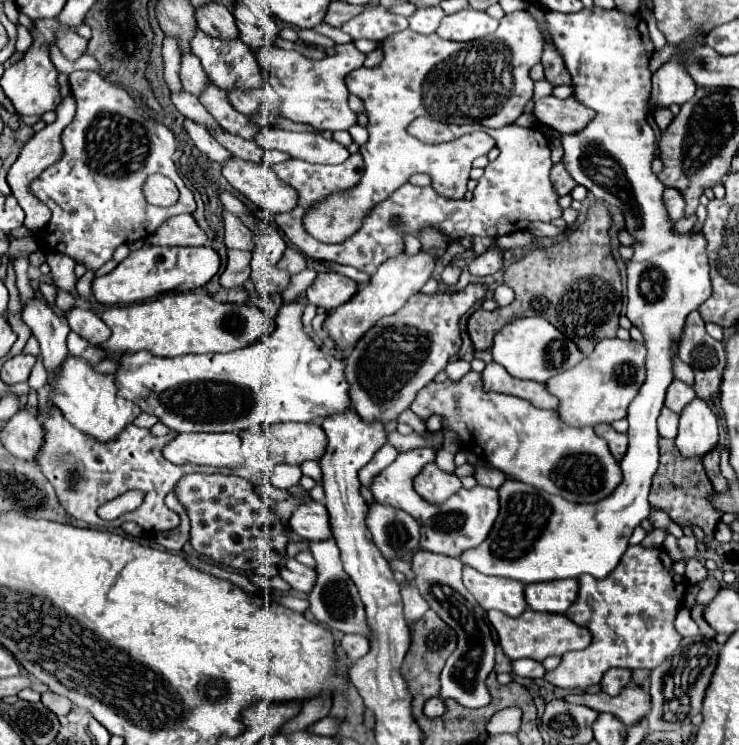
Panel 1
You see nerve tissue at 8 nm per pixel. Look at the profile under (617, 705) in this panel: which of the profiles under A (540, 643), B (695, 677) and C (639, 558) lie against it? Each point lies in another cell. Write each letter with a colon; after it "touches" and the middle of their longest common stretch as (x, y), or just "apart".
A: apart
B: touches (650, 701)
C: touches (576, 691)

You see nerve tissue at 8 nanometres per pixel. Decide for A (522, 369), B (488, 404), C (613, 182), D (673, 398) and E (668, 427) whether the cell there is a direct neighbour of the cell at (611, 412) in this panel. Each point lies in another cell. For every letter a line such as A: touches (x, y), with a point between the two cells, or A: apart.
A: touches (566, 369)
B: touches (568, 424)
C: touches (642, 382)
D: apart
E: apart

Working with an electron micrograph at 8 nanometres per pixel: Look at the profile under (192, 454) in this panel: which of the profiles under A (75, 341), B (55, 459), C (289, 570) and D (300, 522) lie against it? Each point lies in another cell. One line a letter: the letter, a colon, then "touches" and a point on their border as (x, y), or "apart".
A: apart
B: touches (194, 464)
C: apart
D: apart

